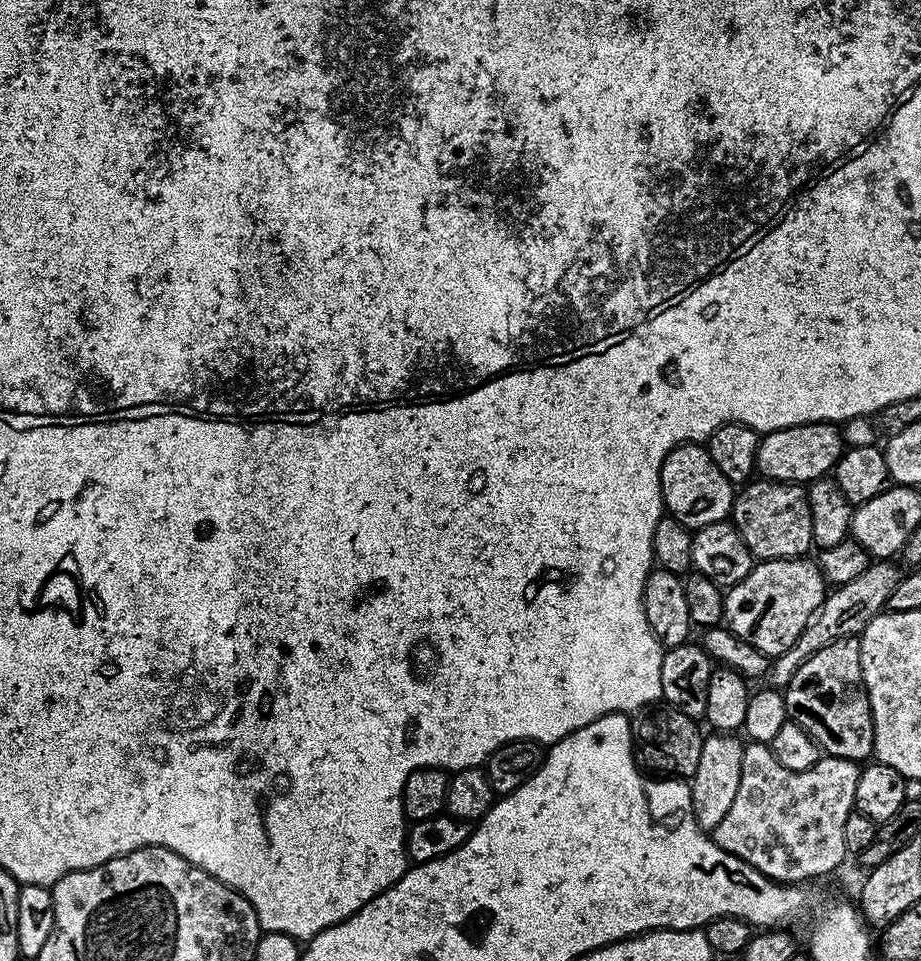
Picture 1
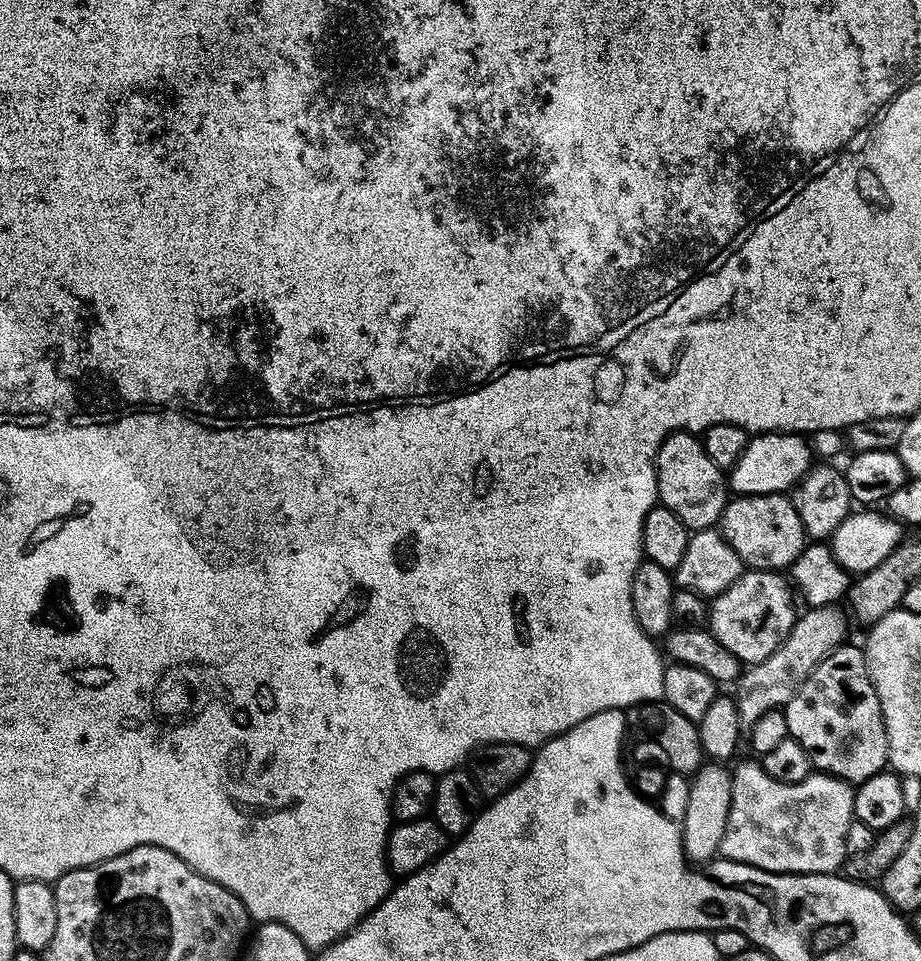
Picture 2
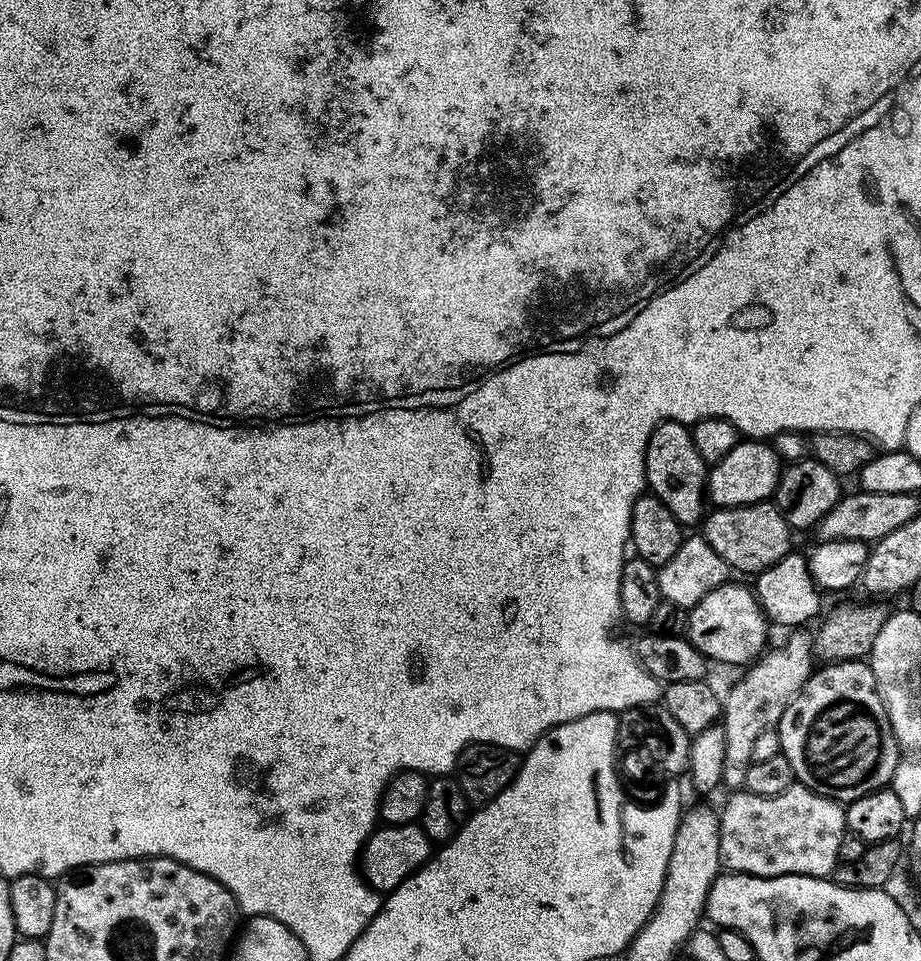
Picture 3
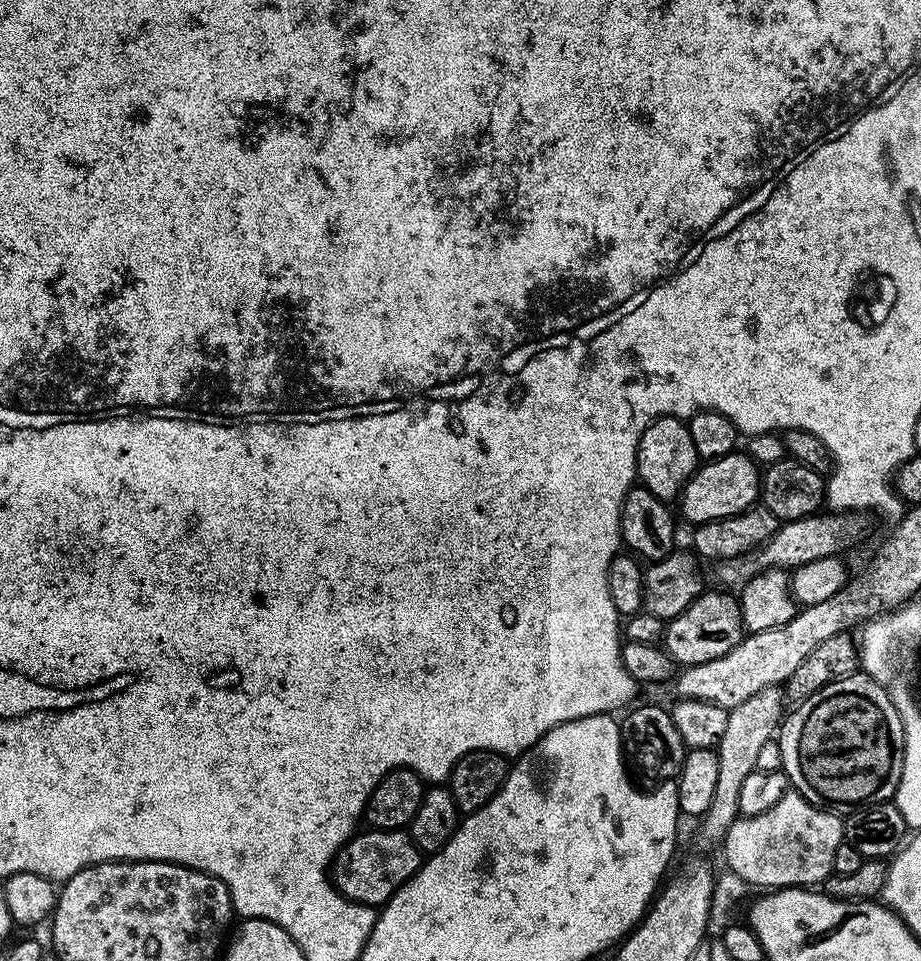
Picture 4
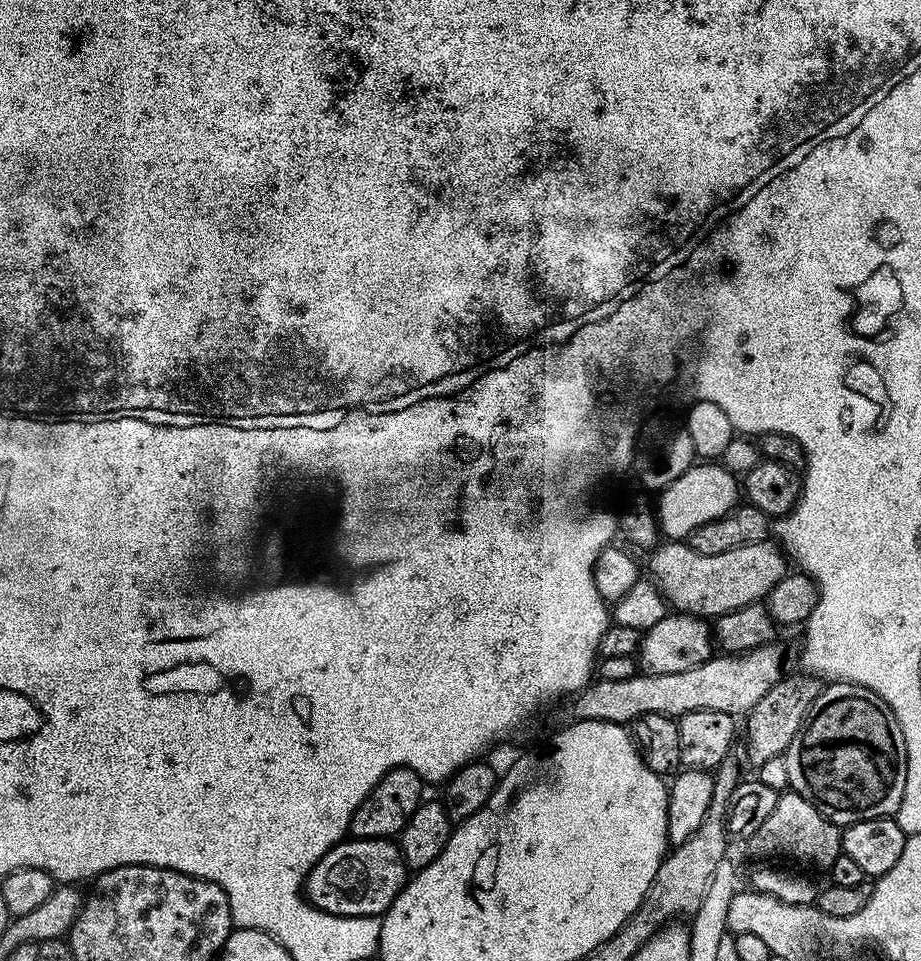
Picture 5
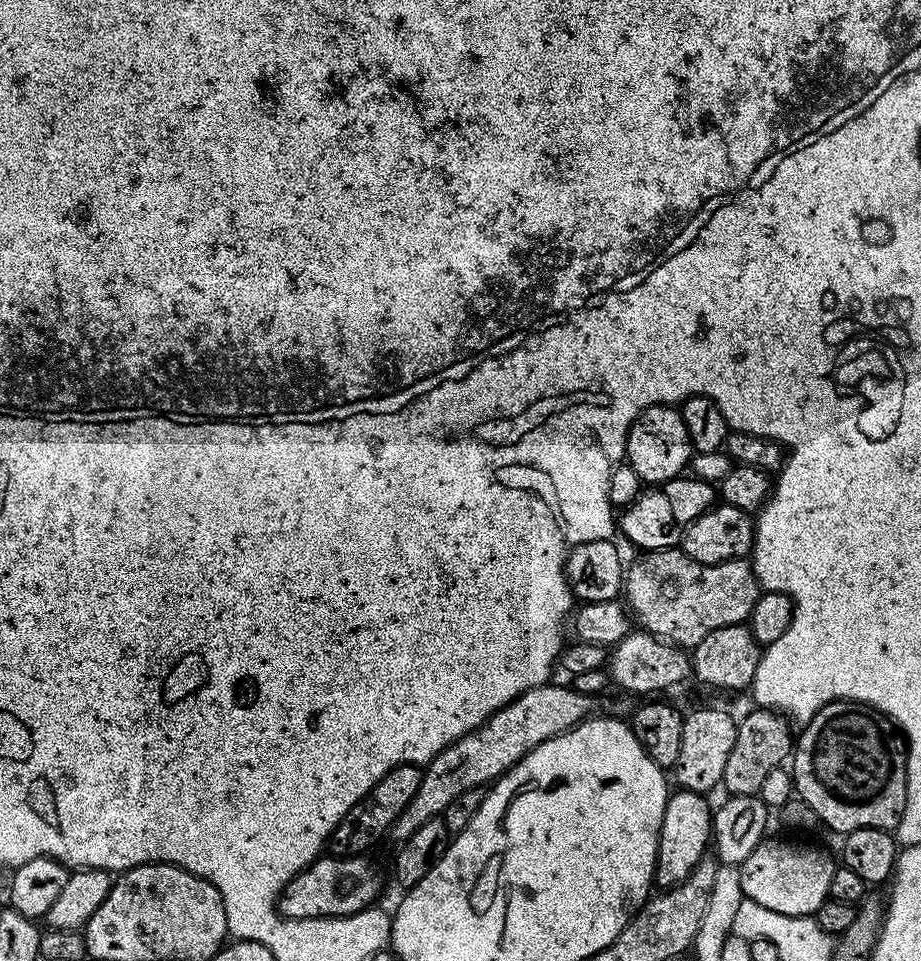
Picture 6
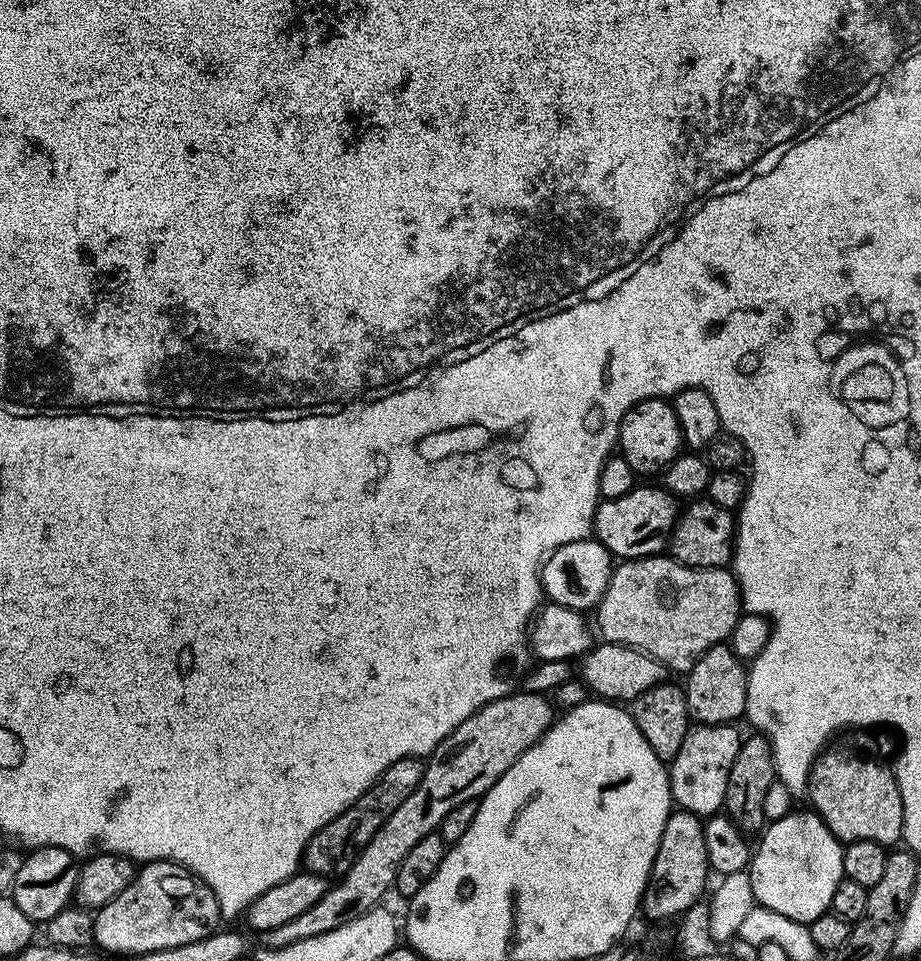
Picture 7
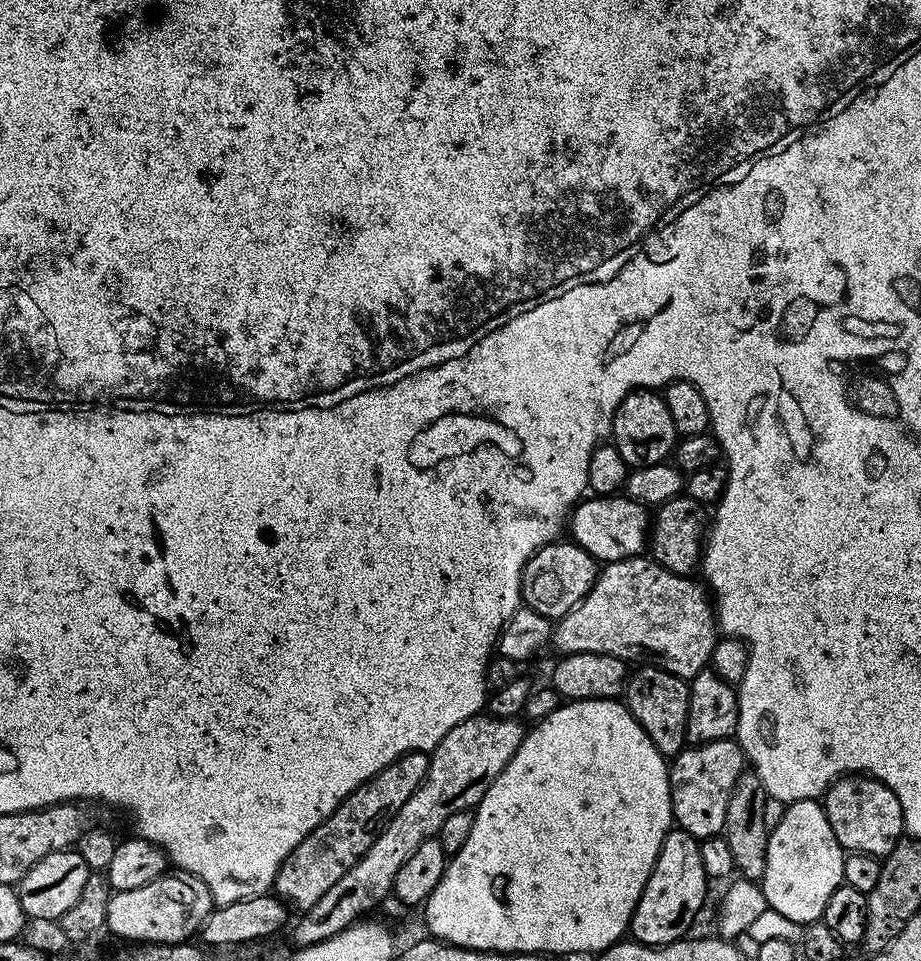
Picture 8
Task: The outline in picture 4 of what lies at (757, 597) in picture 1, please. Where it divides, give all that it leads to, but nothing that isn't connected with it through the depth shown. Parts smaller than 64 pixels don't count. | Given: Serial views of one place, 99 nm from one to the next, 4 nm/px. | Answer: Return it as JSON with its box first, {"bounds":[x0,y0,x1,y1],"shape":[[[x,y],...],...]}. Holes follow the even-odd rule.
{"bounds":[662,590,745,665],"shape":[[[705,590],[694,603],[686,606],[686,610],[682,610],[682,614],[667,621],[662,647],[677,665],[701,664],[714,658],[722,658],[722,654],[734,650],[734,646],[738,646],[745,635],[737,597]]]}

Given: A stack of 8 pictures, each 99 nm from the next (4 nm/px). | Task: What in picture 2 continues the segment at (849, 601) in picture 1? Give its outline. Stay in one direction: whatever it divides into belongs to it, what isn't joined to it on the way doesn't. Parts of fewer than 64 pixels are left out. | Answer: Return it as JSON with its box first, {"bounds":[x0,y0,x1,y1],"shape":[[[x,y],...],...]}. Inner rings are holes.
{"bounds":[734,606,849,726],"shape":[[[836,606],[808,608],[801,611],[790,634],[762,662],[745,667],[734,685],[736,716],[741,725],[750,726],[762,718],[762,714],[783,709],[794,698],[794,694],[806,682],[806,678],[830,653],[849,639],[849,617]],[[844,616],[845,617],[844,617]],[[736,691],[736,692],[735,692]]]}

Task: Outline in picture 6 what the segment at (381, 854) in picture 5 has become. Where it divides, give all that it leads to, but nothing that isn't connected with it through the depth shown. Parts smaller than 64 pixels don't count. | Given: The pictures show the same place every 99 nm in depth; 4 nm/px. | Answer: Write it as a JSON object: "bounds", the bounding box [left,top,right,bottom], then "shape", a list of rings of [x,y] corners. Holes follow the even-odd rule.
{"bounds":[278,855,380,920],"shape":[[[321,855],[312,861],[308,867],[303,868],[281,890],[278,897],[278,911],[286,920],[319,920],[329,916],[352,916],[365,908],[377,903],[376,895],[380,892],[380,872],[372,860],[367,860],[367,855],[359,856],[334,856]]]}

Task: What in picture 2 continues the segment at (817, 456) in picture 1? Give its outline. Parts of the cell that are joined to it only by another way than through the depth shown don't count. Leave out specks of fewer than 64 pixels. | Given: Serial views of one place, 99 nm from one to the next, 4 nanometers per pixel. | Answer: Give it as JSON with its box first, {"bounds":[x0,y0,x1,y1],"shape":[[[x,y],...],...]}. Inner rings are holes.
{"bounds":[726,432,813,496],"shape":[[[762,432],[749,439],[742,458],[734,462],[726,479],[729,489],[742,496],[787,493],[804,479],[813,464],[812,445],[803,435],[794,432]]]}

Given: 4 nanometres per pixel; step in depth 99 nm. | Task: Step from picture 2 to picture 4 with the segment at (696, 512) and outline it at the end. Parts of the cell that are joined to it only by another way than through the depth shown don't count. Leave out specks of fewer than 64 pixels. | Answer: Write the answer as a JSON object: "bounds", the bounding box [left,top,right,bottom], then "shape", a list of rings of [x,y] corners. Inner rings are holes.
{"bounds":[636,416,701,502],"shape":[[[659,416],[642,434],[636,455],[636,475],[639,483],[659,500],[672,502],[684,491],[686,482],[701,463],[698,450],[694,450],[694,438],[690,438],[687,423],[679,416]]]}

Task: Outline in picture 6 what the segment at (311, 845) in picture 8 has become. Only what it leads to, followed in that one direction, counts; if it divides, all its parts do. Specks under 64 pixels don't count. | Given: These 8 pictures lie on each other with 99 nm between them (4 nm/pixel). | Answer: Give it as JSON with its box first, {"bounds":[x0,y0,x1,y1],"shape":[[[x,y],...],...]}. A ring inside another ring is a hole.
{"bounds":[330,764,424,856],"shape":[[[399,764],[377,782],[355,806],[338,822],[330,837],[330,852],[334,856],[359,856],[367,853],[371,844],[389,835],[392,823],[410,806],[418,794],[418,786],[424,777],[423,771],[414,764]]]}

